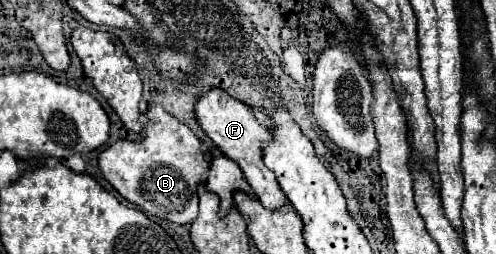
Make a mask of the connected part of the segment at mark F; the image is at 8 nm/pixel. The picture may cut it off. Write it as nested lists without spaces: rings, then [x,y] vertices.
[[[213,88],[199,98],[199,102],[195,104],[195,114],[197,114],[201,128],[215,142],[215,146],[243,170],[245,180],[249,182],[249,186],[253,188],[253,192],[257,194],[261,204],[269,210],[279,210],[281,206],[285,206],[287,198],[281,192],[275,174],[263,164],[263,148],[267,142],[273,140],[271,132],[257,122],[257,118],[251,114],[251,110],[243,102],[225,94],[225,90]]]

